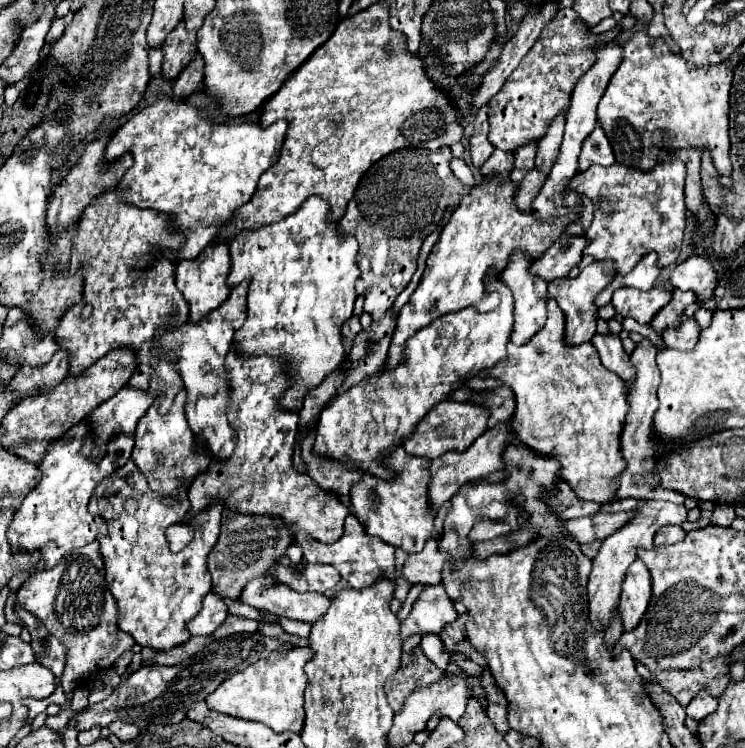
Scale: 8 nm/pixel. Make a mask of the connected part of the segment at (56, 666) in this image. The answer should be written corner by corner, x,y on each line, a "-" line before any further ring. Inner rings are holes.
16,610
16,614
20,616
20,620
24,620
26,628
30,630
30,636
32,636
32,650
34,650
34,656
36,656
36,662
40,662
42,666
50,668
52,674
56,676
56,684
60,684
60,678
62,678
62,670
64,670
64,660
66,660
66,654
64,654
64,646
46,632
44,624
38,622
32,614
28,614
26,610

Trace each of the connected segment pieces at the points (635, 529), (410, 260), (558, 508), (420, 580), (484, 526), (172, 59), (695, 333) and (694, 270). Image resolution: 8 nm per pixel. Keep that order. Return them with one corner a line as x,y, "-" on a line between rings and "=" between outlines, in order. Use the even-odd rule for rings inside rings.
648,500
648,504
636,508
636,518
630,524
602,542
598,556
592,560
592,572
588,578
588,612
592,612
592,618
596,618
596,622
604,622
604,626
610,626
614,610
620,602
620,590
626,570
636,560
636,548
652,548
656,530
668,524
682,524
686,520
686,514
688,510
682,504
=
446,146
438,152
426,150
424,154
404,148
384,156
362,176
354,198
348,202
346,214
338,220
338,232
344,236
354,236
360,246
356,254
356,264
360,270
356,292
364,296
364,312
372,316
372,324
358,334
364,336
364,340
354,340
350,350
352,370
348,370
348,378
344,380
344,386
336,390
336,394
344,394
344,390
350,390
356,386
356,382
378,374
386,364
390,338
396,326
392,306
416,272
420,246
424,238
438,228
446,208
454,210
468,194
468,188
452,174
450,160
452,152
=
562,480
556,484
556,498
550,498
548,508
552,512
556,512
558,518
564,518
564,520
578,518
578,516
590,516
596,510
600,510
600,506
596,502
578,500
576,494
572,492
572,488
=
428,540
424,550
418,554
410,554
402,574
408,582
412,584
440,584
442,582
442,568
444,562
450,560
454,566
454,558
448,552
438,550
438,542
436,540
=
484,520
482,524
476,524
472,528
472,542
484,542
484,540
492,540
496,536
504,536
510,532
510,526
506,522
494,522
494,520
=
180,22
166,38
164,46
164,60
162,60
162,78
172,82
180,70
190,62
192,54
196,52
196,30
188,30
184,22
=
682,318
682,326
680,330
668,330
662,334
664,338
664,344
668,348
674,348
674,350
692,350
698,342
698,336
700,336
700,326
696,324
696,320
690,320
690,318
=
690,256
672,270
668,282
672,288
696,292
698,300
708,300
714,292
716,278
718,276
706,258

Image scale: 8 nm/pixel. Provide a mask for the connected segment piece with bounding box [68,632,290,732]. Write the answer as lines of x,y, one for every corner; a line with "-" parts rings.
228,634
224,638
218,638
214,640
210,646
206,646
204,650
200,650
196,656
192,656
190,660
182,662
182,664
176,664
176,666
160,666
160,664
154,664
154,666
142,666
140,670
136,670
134,674
130,674
128,678
124,678
120,682
120,686
102,702
94,704
94,706
86,706
82,712
78,712
70,722
68,726
82,732
82,730
90,730
94,726
100,726
100,728
106,728
110,726
112,722
120,720
120,722
126,722
126,724
134,724
138,726
140,730
146,730
150,724
178,724
186,718
186,712
190,710
192,702
200,702
200,700
206,700
208,694
212,694
226,678
230,678
232,674
244,670
246,666
258,662
260,658
268,658
270,652
274,650
282,650
282,646
288,646
290,644
284,644
276,638
268,638
268,636
262,636
262,634

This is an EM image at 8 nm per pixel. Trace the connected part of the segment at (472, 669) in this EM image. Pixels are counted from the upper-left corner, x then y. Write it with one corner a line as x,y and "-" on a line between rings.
454,654
452,656
452,662
466,674
466,676
472,676
472,678
480,678
482,674
484,674
484,668
482,666
478,666
478,664
474,664
472,660
468,660
468,658
464,658
462,654

